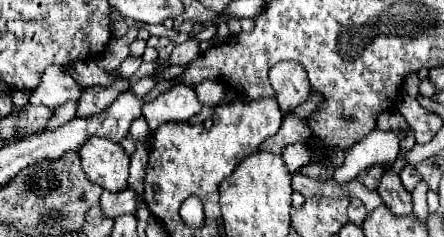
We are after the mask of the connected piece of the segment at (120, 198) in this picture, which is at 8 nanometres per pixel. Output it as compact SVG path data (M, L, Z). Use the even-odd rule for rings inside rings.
M131 188L123 192L103 192L101 196L101 208L107 216L115 218L119 214L135 214L139 200L137 194Z

